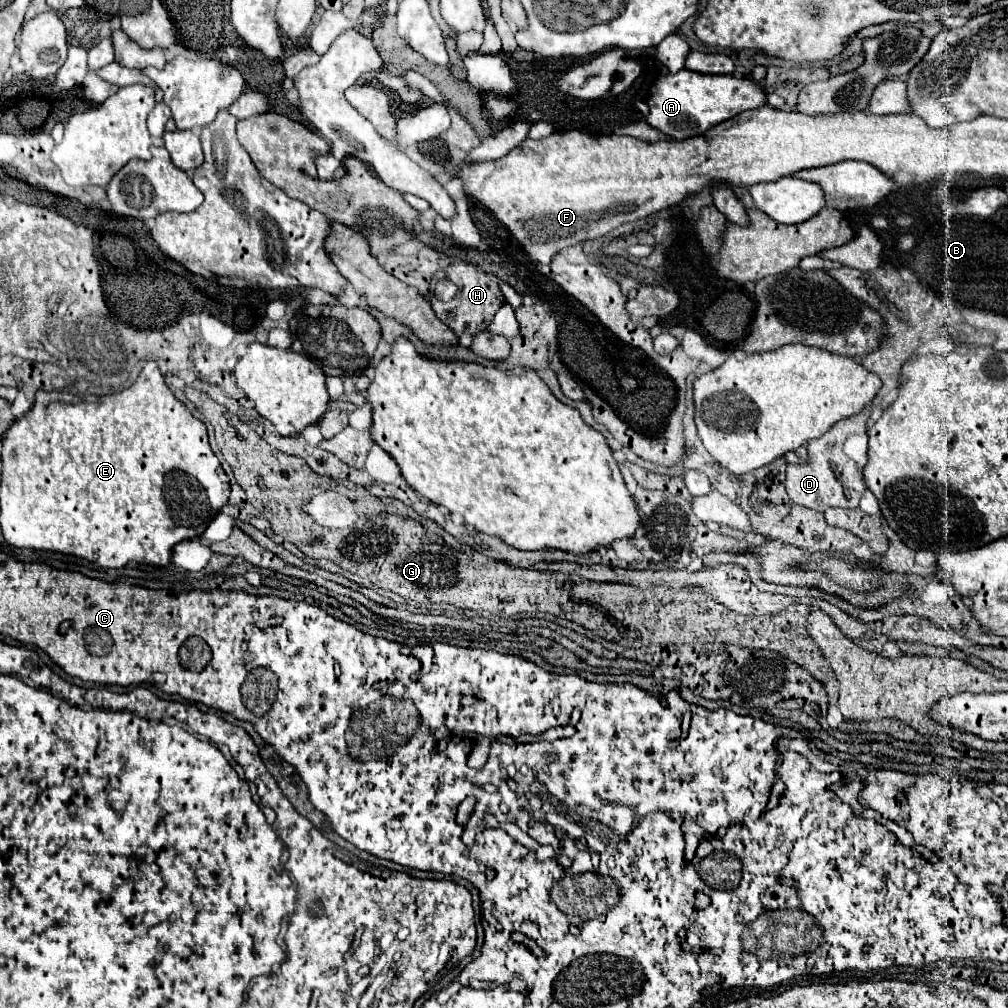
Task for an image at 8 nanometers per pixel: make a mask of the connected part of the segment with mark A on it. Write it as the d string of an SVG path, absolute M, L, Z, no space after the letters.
M679 70L677 74L665 74L657 78L657 82L649 90L647 104L649 104L649 114L645 120L649 126L661 130L663 134L675 140L685 140L691 136L699 136L745 110L763 106L765 92L751 78Z

